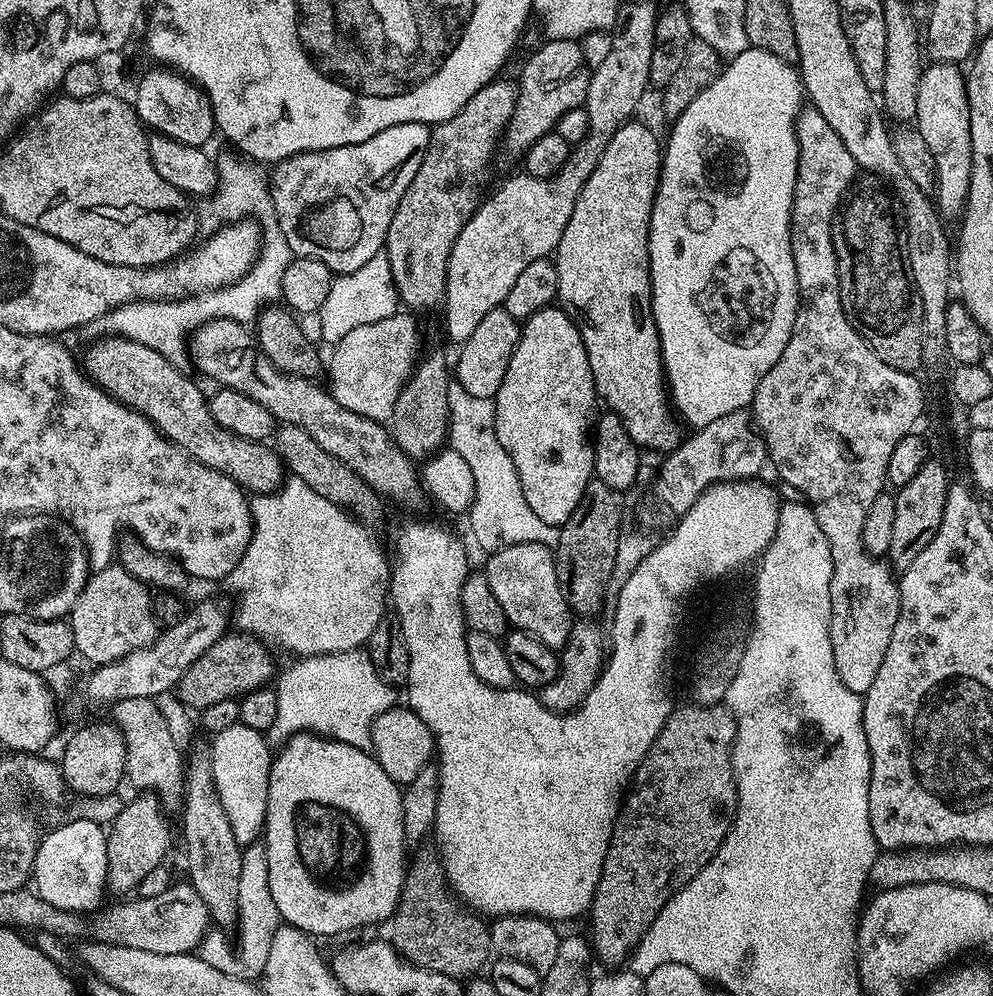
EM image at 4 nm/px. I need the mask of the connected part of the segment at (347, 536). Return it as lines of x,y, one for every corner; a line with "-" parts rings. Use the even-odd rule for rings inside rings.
295,478
285,479
284,483
274,492
261,492
253,495
250,500
252,510
252,537
238,562
236,569
226,577
226,584
229,584
234,591
240,592
236,600
236,616
234,612
234,624
241,633
254,636
261,642
269,645
277,644
288,652
293,652
293,657
305,658
308,656
328,656
331,652
351,652
367,645
372,637
372,631
378,626
378,622
385,619
384,604
386,608
386,597
390,592
390,560
384,557
376,549
376,544
364,528
365,525
349,514
345,509
339,508
334,502
322,498
322,494
314,494
306,482

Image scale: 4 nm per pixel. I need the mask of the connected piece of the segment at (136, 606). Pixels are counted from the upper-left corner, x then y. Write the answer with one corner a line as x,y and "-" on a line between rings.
109,566
100,572
92,572
88,585
82,590
82,594
78,594
70,613
75,651
81,652
92,666
99,666
121,660
126,654
154,643
158,635
158,617
151,594
153,595
146,584
132,577
121,566

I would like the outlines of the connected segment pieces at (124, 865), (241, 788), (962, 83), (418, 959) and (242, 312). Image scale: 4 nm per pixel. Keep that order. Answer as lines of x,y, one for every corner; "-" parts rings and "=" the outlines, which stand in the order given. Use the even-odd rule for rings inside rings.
136,794
132,801
125,803
120,812
112,819
107,829
108,837
108,882
107,887
116,892
131,893
151,874
155,867
165,863
164,855
172,848
172,828
164,821
164,808
159,796
155,794
=
237,722
234,726
226,726
226,730
215,733
211,737
212,769
218,796
222,808
226,810
226,818
230,818
230,828
234,830
234,838
241,846
248,846
261,839
268,805
268,775
272,769
273,753
266,739
265,733
254,730
250,726
=
929,63
920,73
918,110
914,127
926,138
936,167
934,203
941,217
959,217
968,202
972,177
972,139
970,138
970,102
965,73
954,64
=
435,851
420,852
416,861
411,861
404,877
404,889
396,912
391,918
392,936
390,943
405,960
415,964
418,968
425,968
438,974
455,976
457,978
472,978
477,975
480,967
489,963
493,955
489,925
473,909
465,906
454,895
445,875
443,863
=
240,154
231,155
216,160
216,173
220,176
220,182
210,197
212,212
220,222
245,218
258,221
262,229
262,251
256,265
240,280
225,288
213,288
177,300
135,300
132,304
113,308
98,321
101,333
142,342
142,346
158,350
158,354
166,357
171,364
180,366
186,360
190,334
201,328
207,320
235,320
240,326
251,325
263,309
275,305
281,299
282,278
294,257
276,220
269,177
257,161

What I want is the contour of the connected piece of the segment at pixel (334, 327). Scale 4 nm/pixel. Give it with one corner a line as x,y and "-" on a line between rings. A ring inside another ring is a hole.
381,254
370,258
366,266
358,266
358,270
337,275
330,286
325,304
318,311
320,332
328,346
334,346
350,330
358,330
358,326
370,326
374,322
382,322
384,318
397,315
398,297
394,278
390,270
387,255

